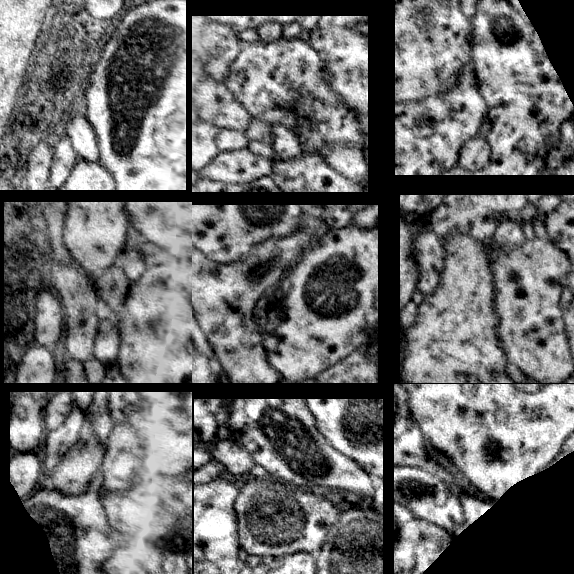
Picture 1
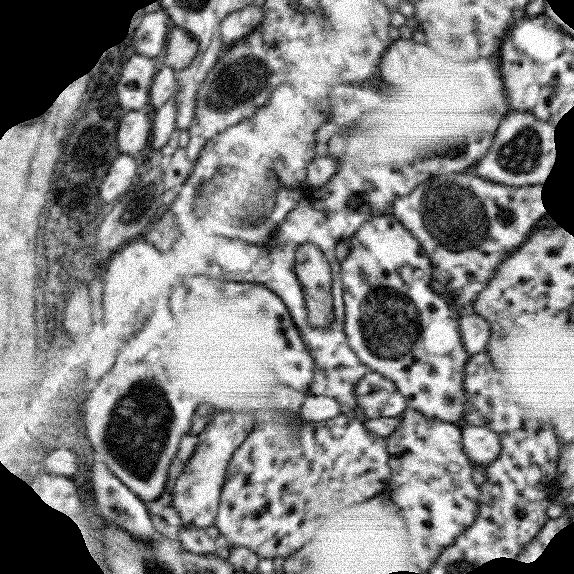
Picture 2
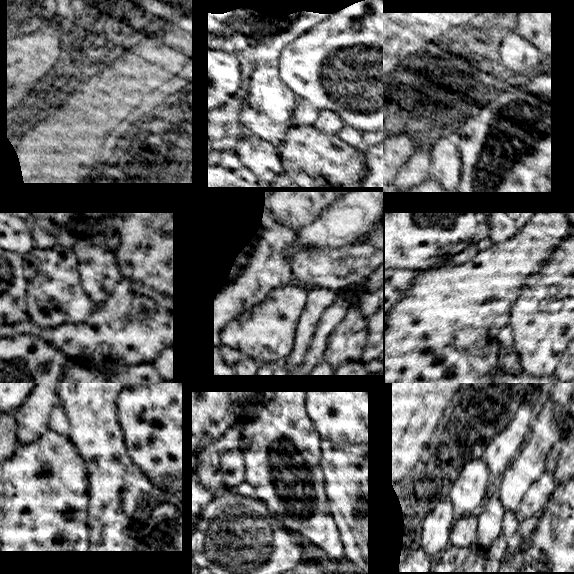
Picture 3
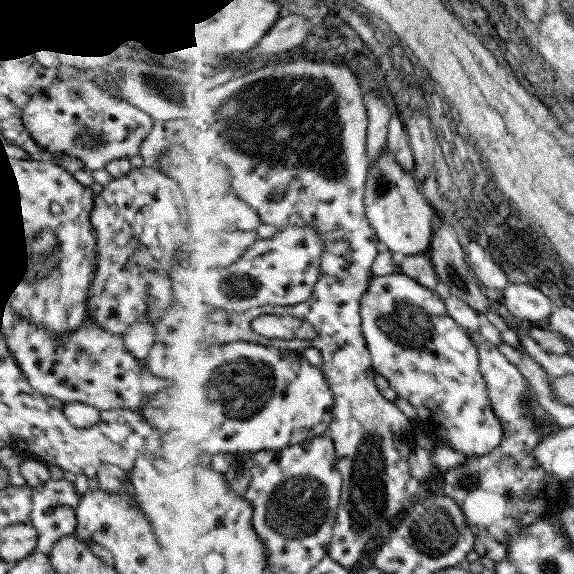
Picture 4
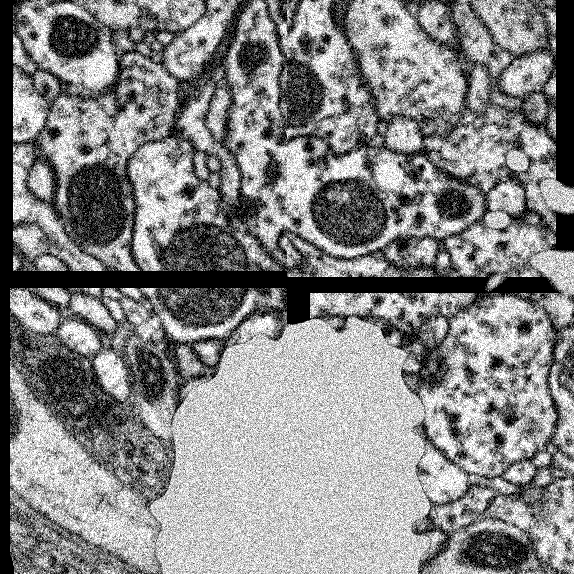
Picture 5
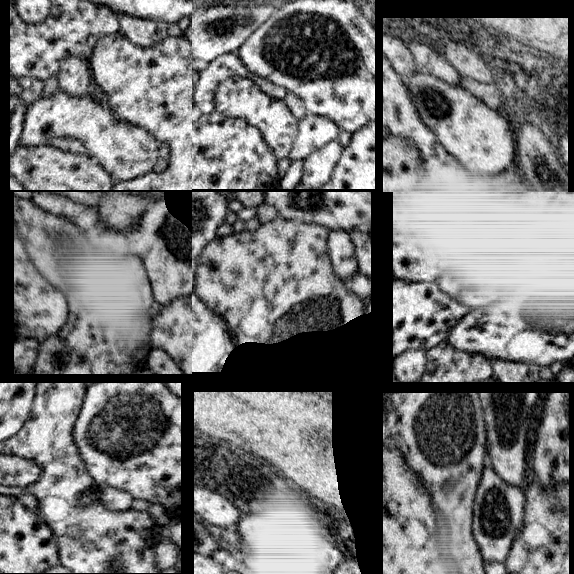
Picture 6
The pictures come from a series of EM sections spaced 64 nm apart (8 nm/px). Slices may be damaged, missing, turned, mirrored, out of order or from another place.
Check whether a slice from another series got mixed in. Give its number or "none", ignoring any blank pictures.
none

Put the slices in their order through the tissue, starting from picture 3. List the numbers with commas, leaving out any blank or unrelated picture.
3, 1, 4, 6, 2, 5

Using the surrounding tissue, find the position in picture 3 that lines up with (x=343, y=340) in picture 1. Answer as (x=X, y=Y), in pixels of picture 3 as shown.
(x=416, y=254)

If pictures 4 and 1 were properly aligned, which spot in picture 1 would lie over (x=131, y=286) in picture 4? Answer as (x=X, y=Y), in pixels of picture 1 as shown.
(x=330, y=127)

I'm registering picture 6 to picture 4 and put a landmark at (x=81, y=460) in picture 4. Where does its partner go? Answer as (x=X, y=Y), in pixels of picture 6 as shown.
(x=34, y=55)

